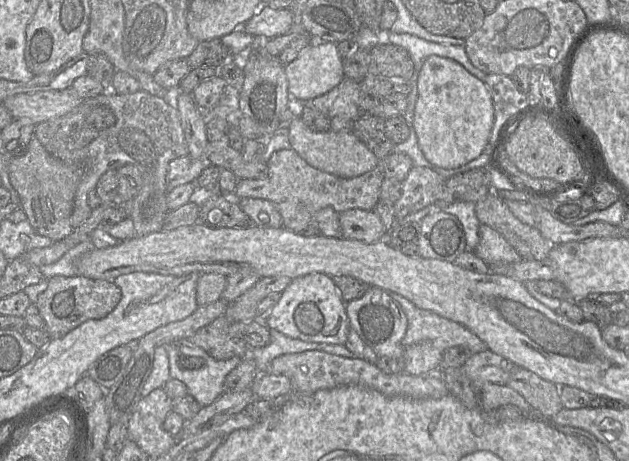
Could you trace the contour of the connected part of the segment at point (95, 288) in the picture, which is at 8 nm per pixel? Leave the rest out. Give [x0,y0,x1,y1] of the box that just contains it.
[35,276,122,339]

